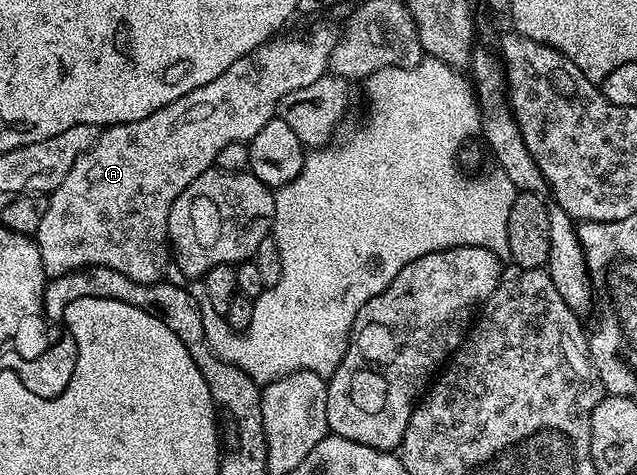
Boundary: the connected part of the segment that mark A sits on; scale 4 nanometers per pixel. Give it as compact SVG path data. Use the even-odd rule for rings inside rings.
M316 28L305 36L273 38L258 46L249 56L238 58L238 62L234 62L226 74L218 74L214 82L206 82L206 86L190 90L190 94L150 114L150 118L105 127L99 133L96 145L70 166L70 174L66 174L64 181L48 196L46 215L34 237L45 277L65 276L80 268L106 266L110 270L118 270L118 274L126 274L126 278L134 278L134 282L161 283L168 264L170 268L168 219L174 198L178 198L194 178L215 165L222 146L252 140L254 134L258 134L258 130L277 115L286 94L302 86L310 86L310 82L318 82L318 78L328 72L337 35L337 29Z

